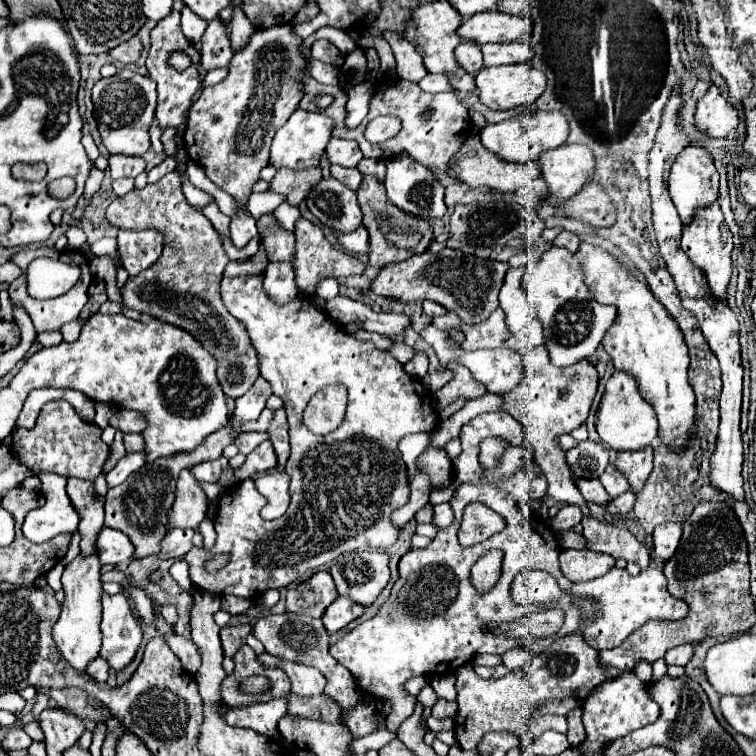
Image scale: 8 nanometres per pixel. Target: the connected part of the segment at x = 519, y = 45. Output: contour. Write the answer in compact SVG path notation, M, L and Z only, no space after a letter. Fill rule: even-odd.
M514 41L514 43L488 43L482 45L484 63L486 65L512 65L512 63L526 63L534 57L534 51L528 43Z

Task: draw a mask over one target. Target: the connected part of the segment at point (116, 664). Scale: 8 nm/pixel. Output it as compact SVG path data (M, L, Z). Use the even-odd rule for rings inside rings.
M124 593L102 595L102 649L100 655L108 659L118 673L136 657L142 643L142 625L132 611Z

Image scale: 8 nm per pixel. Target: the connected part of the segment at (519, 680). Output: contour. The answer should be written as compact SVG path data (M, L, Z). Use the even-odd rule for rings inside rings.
M580 633L556 639L554 645L542 653L534 655L532 661L520 669L510 671L502 679L482 679L476 677L472 665L464 665L456 671L458 689L458 715L454 721L454 731L458 745L462 749L474 749L480 739L490 731L508 731L516 737L526 737L526 721L546 699L568 699L574 697L582 687L594 687L594 683L604 681L604 671L598 667L598 651L592 649Z

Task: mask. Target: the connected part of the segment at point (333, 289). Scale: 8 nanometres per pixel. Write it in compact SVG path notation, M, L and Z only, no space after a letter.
M324 279L322 283L318 283L318 287L316 287L316 295L320 297L320 299L324 299L324 301L330 301L332 297L336 297L338 295L338 283L336 283L336 279Z

